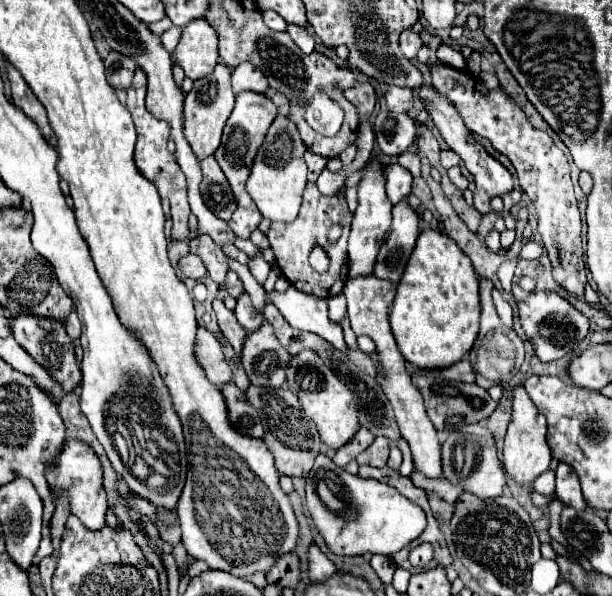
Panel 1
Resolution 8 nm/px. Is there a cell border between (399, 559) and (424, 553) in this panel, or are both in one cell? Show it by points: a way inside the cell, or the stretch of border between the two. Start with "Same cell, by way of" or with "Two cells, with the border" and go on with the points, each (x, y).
Two cells, with the border (410, 548), (409, 561), (411, 562), (412, 566), (421, 569)

